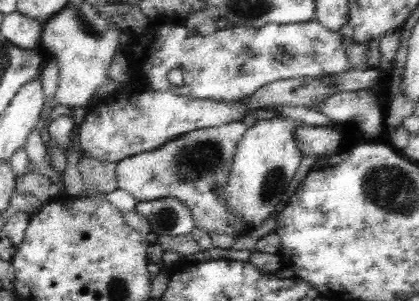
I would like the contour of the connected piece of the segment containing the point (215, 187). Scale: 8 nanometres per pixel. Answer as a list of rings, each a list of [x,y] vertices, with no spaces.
[[[242,120],[195,129],[167,141],[158,149],[125,158],[116,165],[117,189],[132,194],[136,201],[176,198],[190,209],[194,228],[209,235],[217,233],[240,237],[246,233],[243,221],[231,213],[223,190],[229,181],[238,143],[247,129]]]

